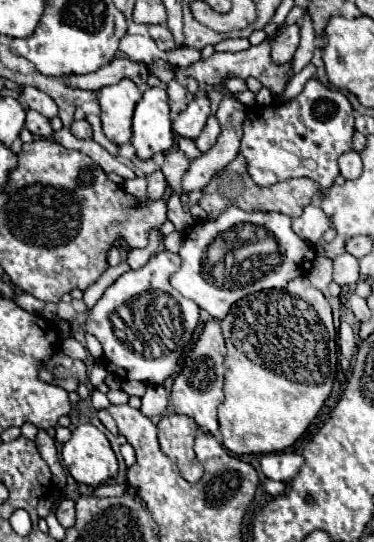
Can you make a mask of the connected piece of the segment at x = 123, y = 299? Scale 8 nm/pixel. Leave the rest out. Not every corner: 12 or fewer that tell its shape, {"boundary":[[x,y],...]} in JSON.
{"boundary":[[159,252],[115,280],[87,332],[119,380],[163,384],[201,324]]}

